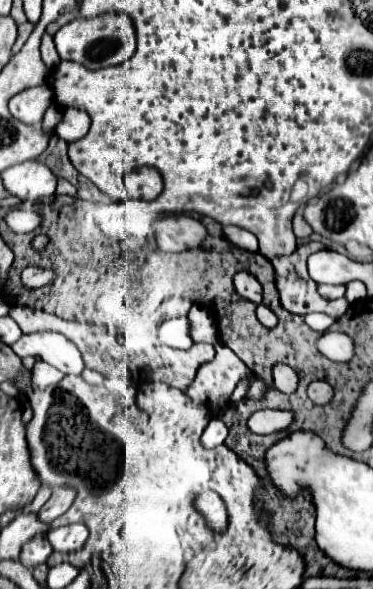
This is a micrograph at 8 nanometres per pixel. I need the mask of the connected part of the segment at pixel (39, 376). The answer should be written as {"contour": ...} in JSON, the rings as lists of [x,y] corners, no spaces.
{"contour":[[[41,360],[35,362],[33,372],[31,372],[31,388],[33,390],[45,390],[47,386],[57,386],[63,374],[57,368],[51,368],[49,364],[43,364]]]}

